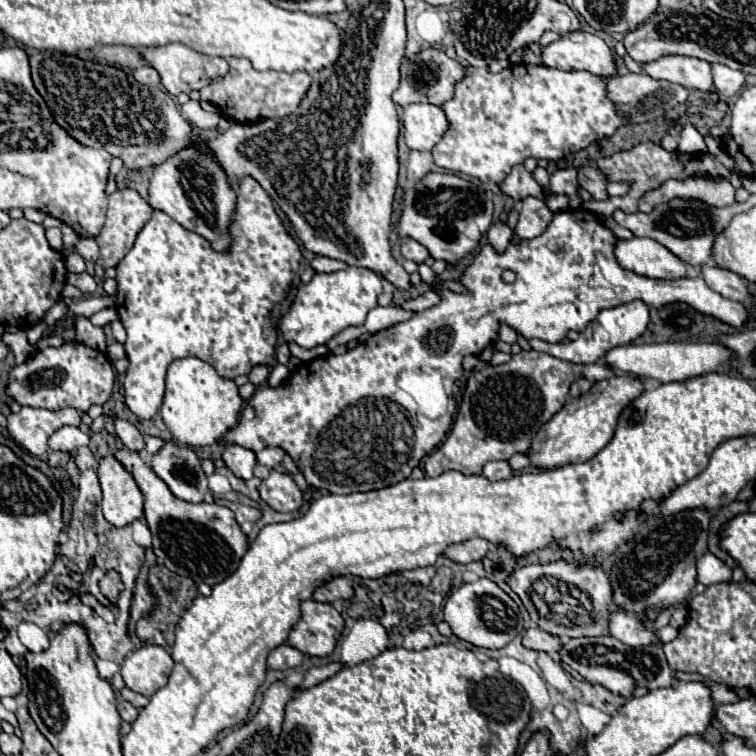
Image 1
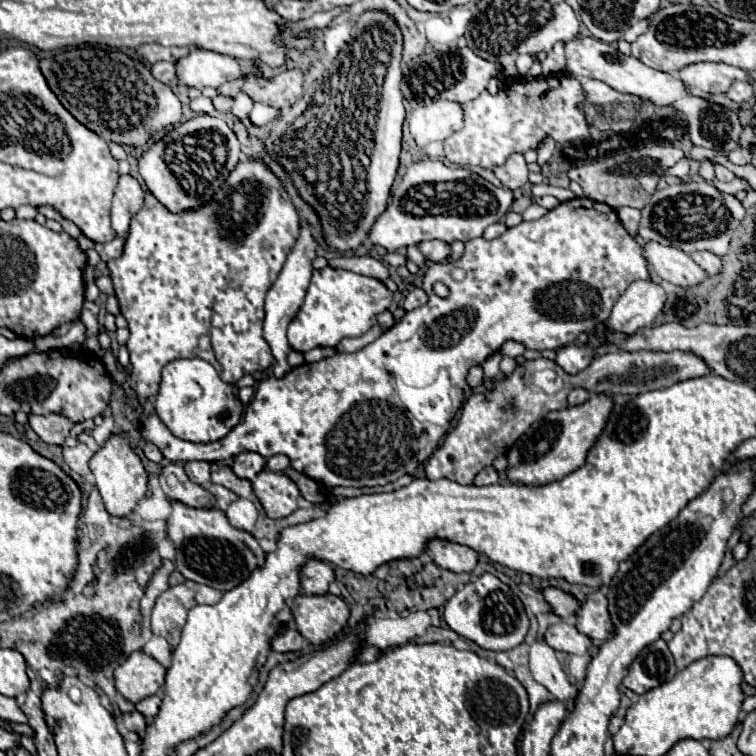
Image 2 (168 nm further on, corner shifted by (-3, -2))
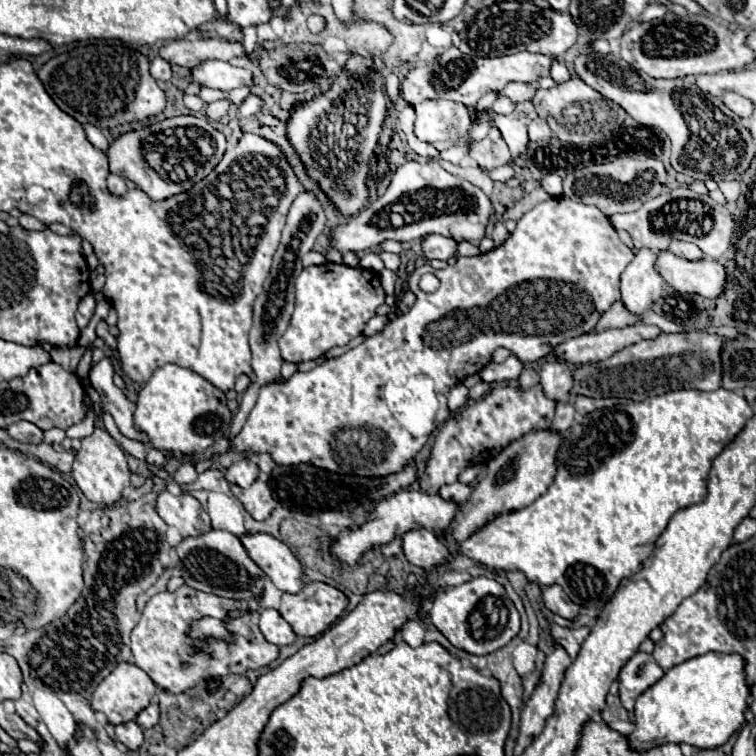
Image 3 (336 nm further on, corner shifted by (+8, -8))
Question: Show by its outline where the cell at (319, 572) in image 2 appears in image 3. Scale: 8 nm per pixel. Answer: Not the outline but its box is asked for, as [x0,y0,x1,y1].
[241,533,303,593]

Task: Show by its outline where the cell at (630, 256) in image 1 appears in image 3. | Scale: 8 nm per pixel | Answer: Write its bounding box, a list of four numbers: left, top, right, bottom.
[655,251,725,297]

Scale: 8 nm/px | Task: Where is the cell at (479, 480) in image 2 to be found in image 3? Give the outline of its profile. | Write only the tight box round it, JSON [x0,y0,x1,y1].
[439,483,473,503]

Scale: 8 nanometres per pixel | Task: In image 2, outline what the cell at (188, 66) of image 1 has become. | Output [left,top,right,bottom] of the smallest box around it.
[178,49,242,89]

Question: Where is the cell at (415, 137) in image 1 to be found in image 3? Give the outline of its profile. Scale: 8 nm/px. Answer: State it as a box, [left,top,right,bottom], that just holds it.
[413,99,471,143]

